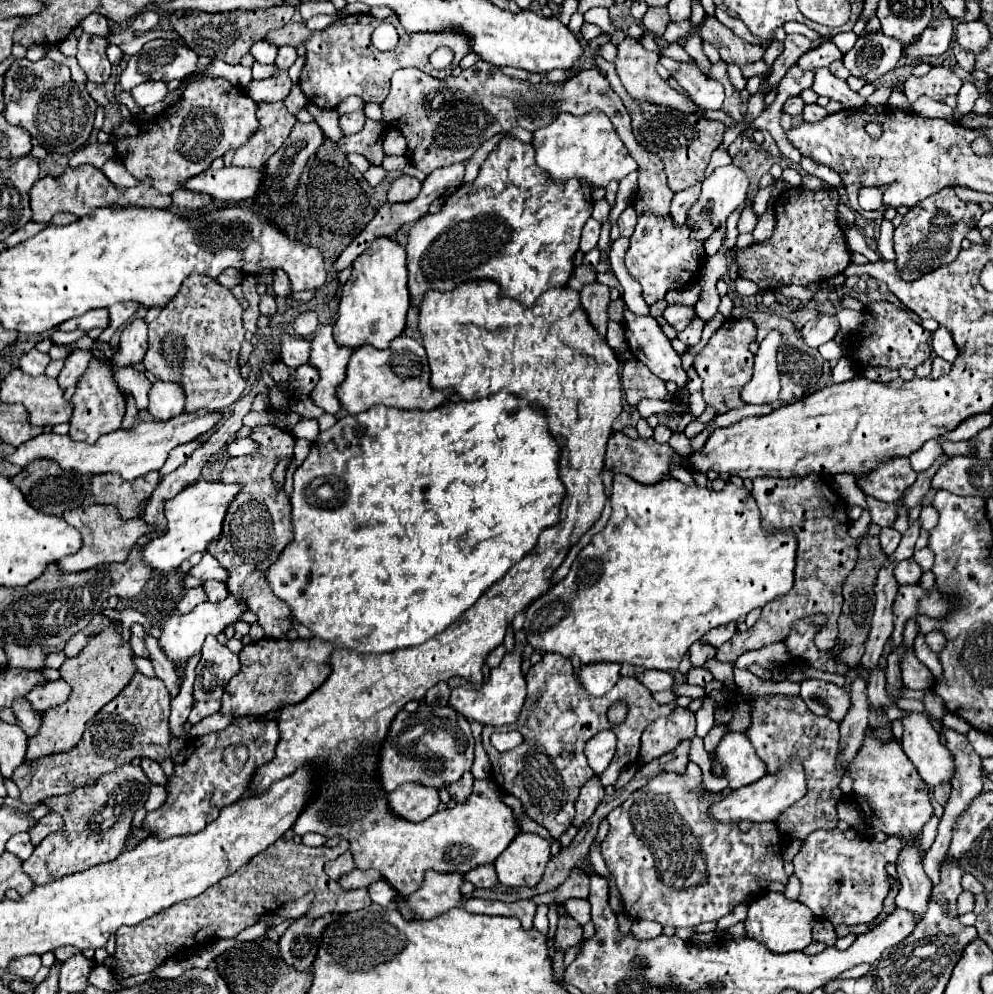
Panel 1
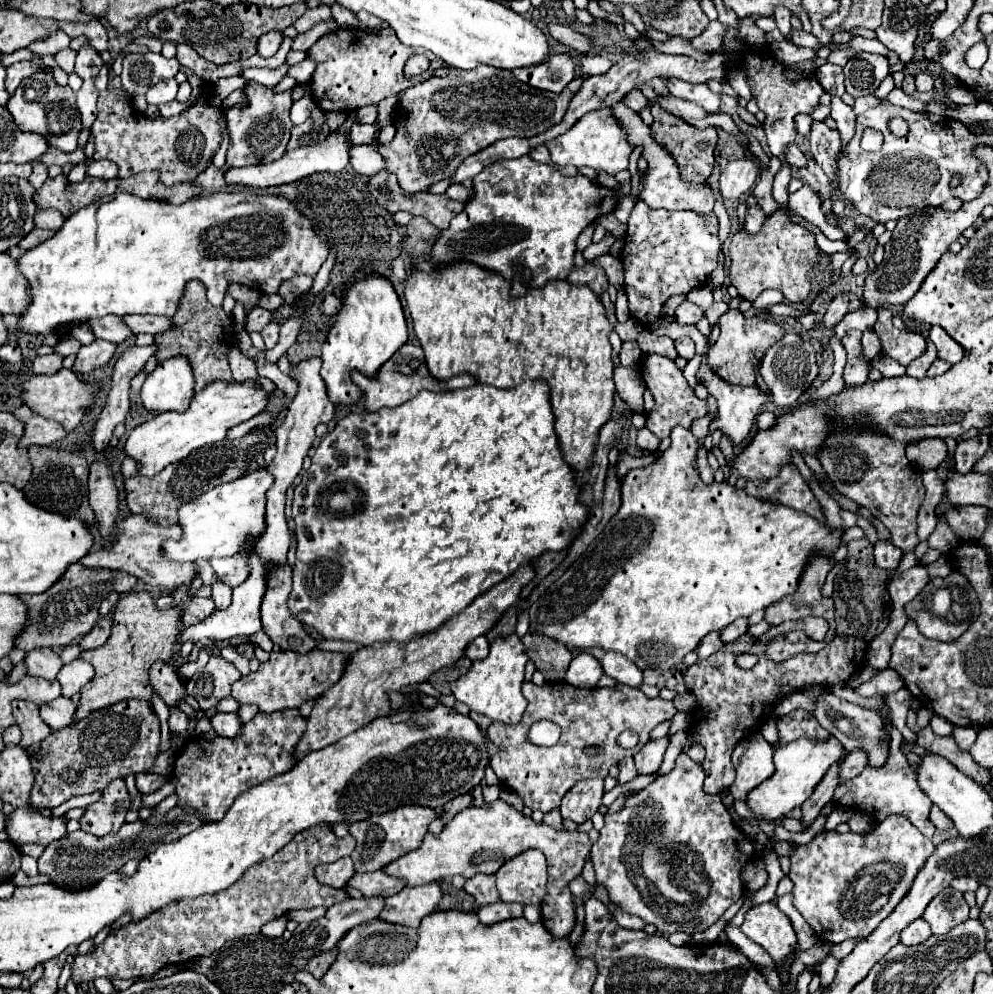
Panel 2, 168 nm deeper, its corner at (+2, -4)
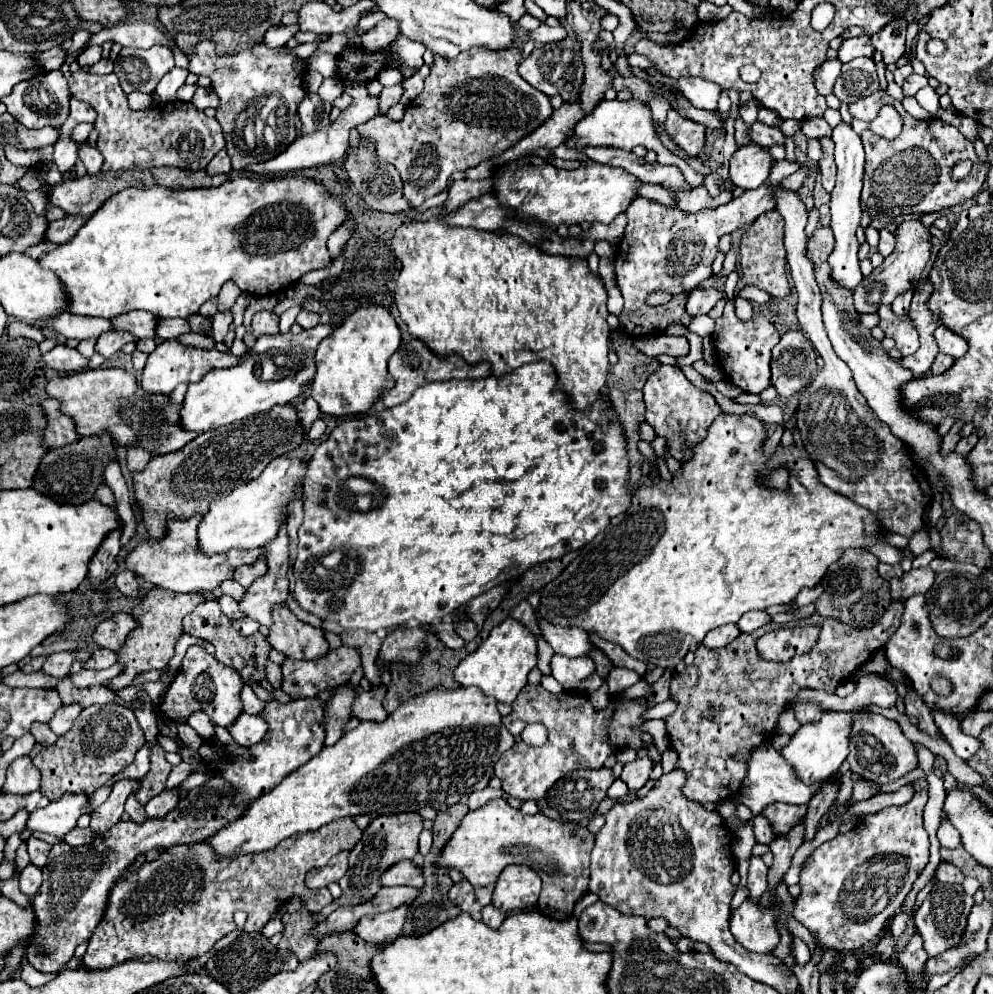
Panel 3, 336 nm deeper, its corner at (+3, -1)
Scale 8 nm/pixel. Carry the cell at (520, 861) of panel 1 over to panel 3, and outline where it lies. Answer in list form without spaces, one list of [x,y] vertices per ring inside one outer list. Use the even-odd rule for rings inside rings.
[[[524,864],[506,866],[498,880],[492,896],[492,904],[500,910],[524,910],[538,902],[538,894],[542,888],[540,876]]]

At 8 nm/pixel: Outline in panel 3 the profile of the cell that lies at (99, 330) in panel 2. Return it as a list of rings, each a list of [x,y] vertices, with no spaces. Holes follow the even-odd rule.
[[[126,312],[126,314],[118,314],[110,318],[112,330],[130,332],[136,338],[154,338],[156,336],[154,322],[156,322],[156,316],[148,312]]]

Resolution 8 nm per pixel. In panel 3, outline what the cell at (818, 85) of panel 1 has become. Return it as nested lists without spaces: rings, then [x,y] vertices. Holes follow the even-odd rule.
[[[840,122],[834,132],[832,140],[836,144],[834,150],[834,160],[838,166],[838,180],[836,188],[832,190],[832,232],[834,232],[834,250],[828,256],[828,266],[830,266],[830,280],[834,286],[854,290],[862,282],[862,272],[860,272],[860,262],[858,262],[858,240],[856,240],[856,228],[860,226],[862,218],[862,208],[860,208],[860,190],[862,190],[862,174],[864,174],[864,148],[860,136],[852,130],[850,124]]]

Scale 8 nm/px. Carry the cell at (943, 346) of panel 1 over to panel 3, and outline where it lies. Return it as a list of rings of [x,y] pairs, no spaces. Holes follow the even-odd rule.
[[[938,326],[936,332],[934,332],[934,338],[938,342],[938,348],[940,352],[944,354],[950,354],[952,358],[962,358],[966,352],[968,352],[968,344],[962,336],[954,334],[952,330],[948,330],[946,326]]]

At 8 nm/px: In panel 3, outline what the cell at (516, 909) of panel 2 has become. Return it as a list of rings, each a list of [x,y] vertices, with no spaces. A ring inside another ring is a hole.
[[[488,904],[482,908],[482,922],[490,928],[500,928],[500,924],[504,922],[504,918],[508,916],[508,912],[496,908],[494,904]]]

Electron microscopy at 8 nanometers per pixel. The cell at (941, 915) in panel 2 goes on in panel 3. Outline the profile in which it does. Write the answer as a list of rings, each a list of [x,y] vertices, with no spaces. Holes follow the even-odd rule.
[[[952,884],[952,886],[936,886],[926,900],[922,902],[922,906],[916,910],[914,916],[914,924],[918,928],[918,932],[924,938],[924,950],[928,952],[928,956],[936,956],[942,954],[944,950],[948,950],[948,946],[954,946],[960,940],[960,934],[966,928],[966,918],[970,914],[974,906],[972,896],[964,894],[960,884]]]

